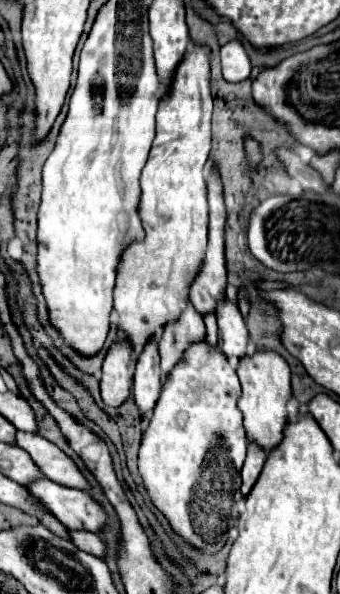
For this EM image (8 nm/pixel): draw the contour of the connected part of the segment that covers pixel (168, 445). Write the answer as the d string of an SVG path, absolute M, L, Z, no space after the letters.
M206 341L192 345L186 351L184 361L172 369L170 377L162 385L160 399L152 411L138 455L140 475L152 505L166 517L170 529L178 537L208 555L218 553L228 541L230 509L240 497L240 469L246 459L248 439L242 427L242 411L236 405L238 397L238 375L222 351L210 349Z

